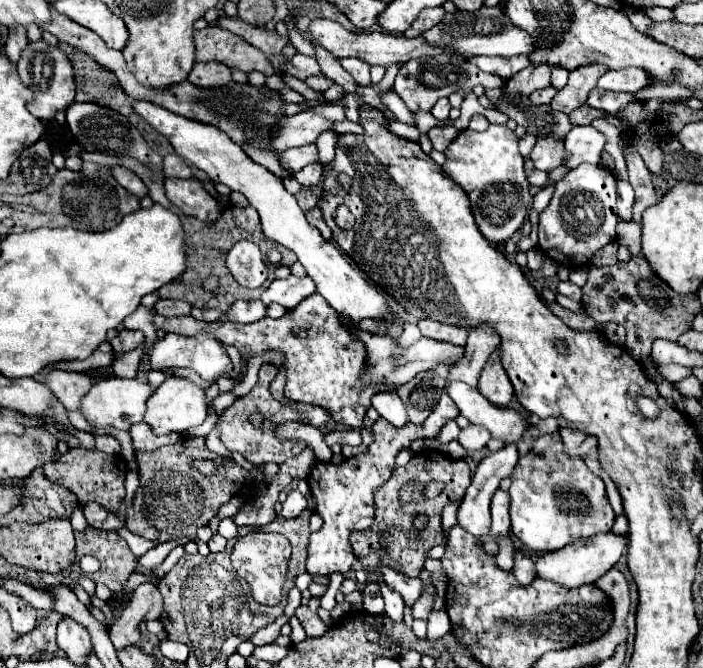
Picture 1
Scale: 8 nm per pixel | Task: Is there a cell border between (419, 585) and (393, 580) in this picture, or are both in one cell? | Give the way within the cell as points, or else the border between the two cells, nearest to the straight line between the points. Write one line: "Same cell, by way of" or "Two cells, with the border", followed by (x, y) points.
Same cell, by way of (410, 589)

